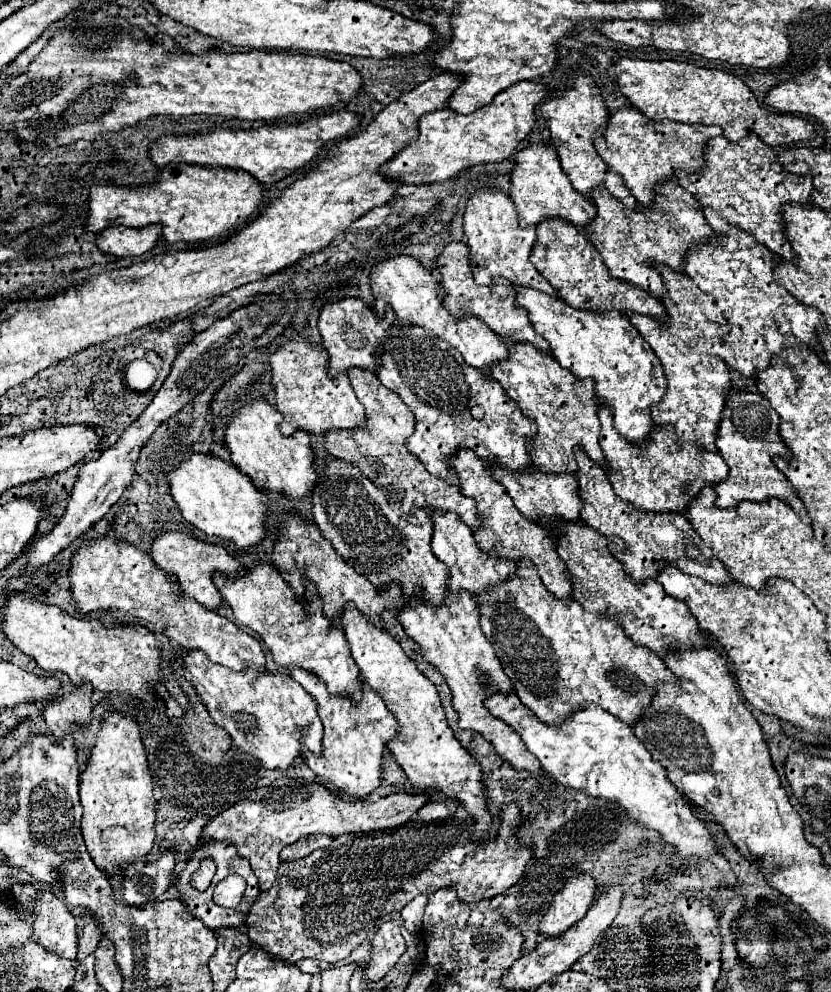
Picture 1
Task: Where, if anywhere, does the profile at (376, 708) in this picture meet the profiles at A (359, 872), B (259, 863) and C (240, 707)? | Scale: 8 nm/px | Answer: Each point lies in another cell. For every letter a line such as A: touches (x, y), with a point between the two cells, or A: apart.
A: apart
B: touches (355, 798)
C: touches (316, 709)

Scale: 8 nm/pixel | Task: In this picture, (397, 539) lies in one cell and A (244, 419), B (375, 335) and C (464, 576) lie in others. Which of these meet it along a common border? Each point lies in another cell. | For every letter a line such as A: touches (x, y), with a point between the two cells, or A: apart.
A: touches (314, 482)
B: apart
C: touches (435, 553)

